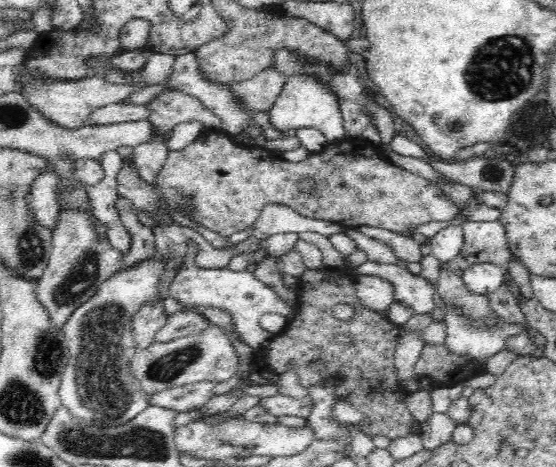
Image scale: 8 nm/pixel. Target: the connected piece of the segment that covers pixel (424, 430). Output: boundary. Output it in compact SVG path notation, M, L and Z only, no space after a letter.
M434 412L420 423L417 433L427 450L435 450L438 446L443 446L443 443L452 440L451 435L457 425L447 413Z

